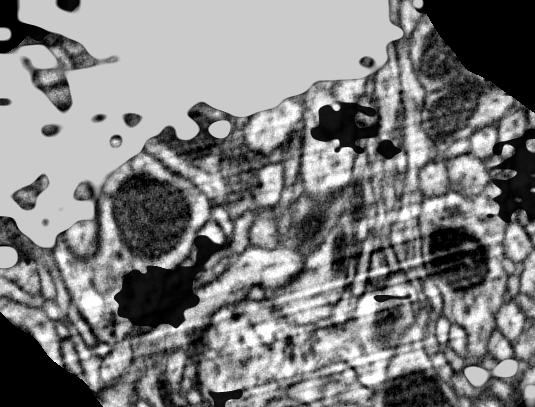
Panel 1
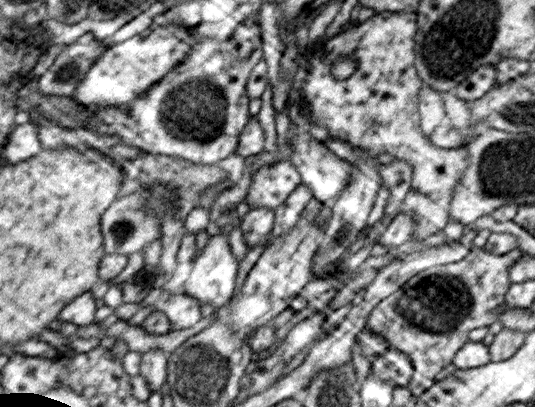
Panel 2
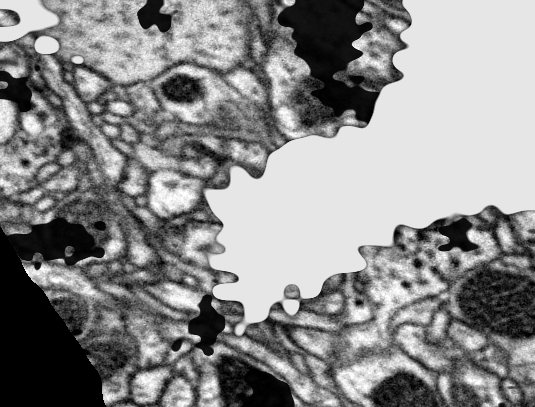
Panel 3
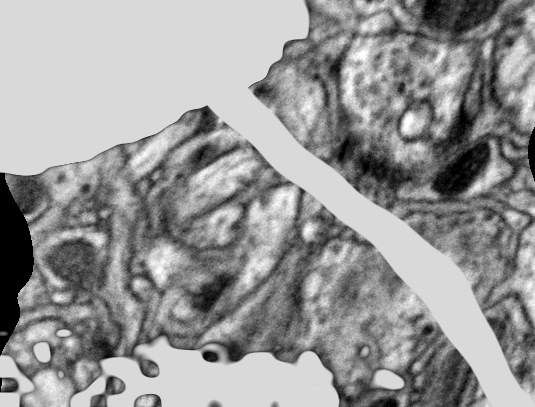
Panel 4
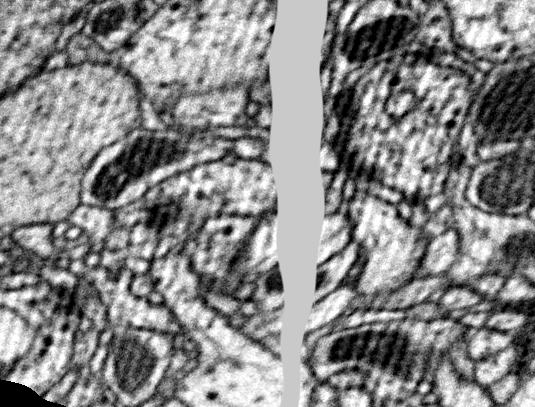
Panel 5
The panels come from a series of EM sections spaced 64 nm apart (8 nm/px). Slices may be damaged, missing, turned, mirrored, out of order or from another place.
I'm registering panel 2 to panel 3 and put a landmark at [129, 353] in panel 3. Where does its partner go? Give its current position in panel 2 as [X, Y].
[339, 393]

